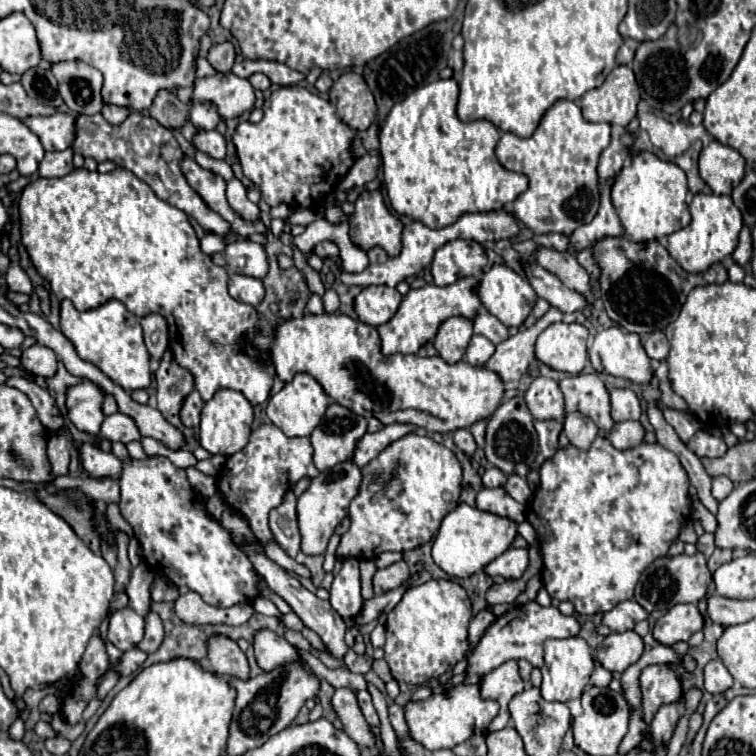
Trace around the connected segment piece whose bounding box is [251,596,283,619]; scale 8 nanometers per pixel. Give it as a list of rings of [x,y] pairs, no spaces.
[[[262,596],[255,598],[252,601],[251,605],[254,608],[255,612],[259,612],[266,616],[275,616],[280,619],[282,618],[283,614],[277,609],[275,604],[269,599],[266,599]]]

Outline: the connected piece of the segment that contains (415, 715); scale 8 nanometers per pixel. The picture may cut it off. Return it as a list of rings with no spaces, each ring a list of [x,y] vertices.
[[[458,684],[448,692],[432,694],[426,700],[410,700],[404,706],[404,718],[408,724],[408,738],[424,746],[426,750],[454,748],[466,742],[474,734],[486,734],[488,724],[498,716],[498,702],[484,700],[478,684]]]

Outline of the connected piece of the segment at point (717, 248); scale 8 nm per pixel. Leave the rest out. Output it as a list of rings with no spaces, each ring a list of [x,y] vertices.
[[[696,194],[690,204],[690,212],[690,226],[668,236],[668,252],[686,272],[706,272],[712,264],[722,262],[736,250],[738,234],[742,230],[742,214],[730,196],[716,194]]]

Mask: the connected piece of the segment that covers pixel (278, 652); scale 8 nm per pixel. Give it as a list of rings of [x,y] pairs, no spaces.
[[[262,628],[254,634],[254,652],[256,652],[256,662],[264,672],[274,670],[276,666],[282,666],[290,660],[298,658],[298,652],[294,646],[290,646],[282,636],[276,632]]]

